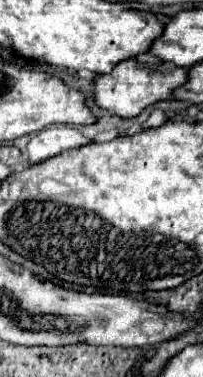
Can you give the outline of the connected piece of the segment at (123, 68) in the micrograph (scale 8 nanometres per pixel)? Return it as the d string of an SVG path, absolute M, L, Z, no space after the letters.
M137 59L123 61L115 65L109 75L101 75L95 81L95 103L107 111L113 111L121 117L137 117L143 109L153 103L175 99L175 89L187 83L187 71L171 63L139 63Z

